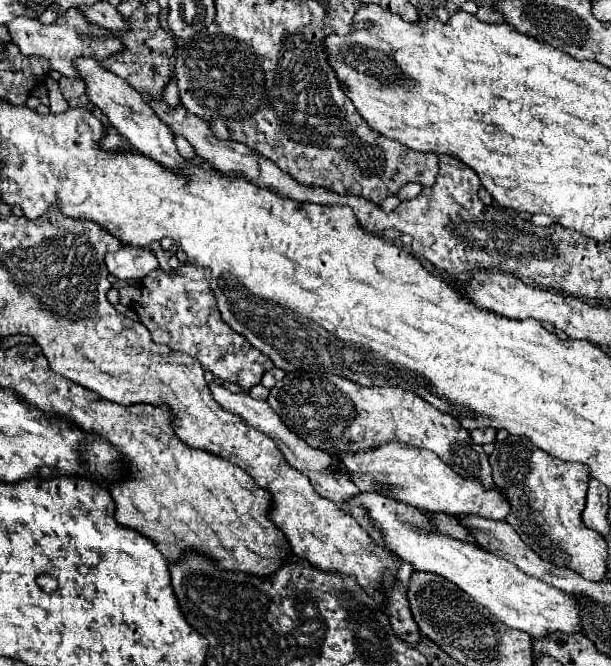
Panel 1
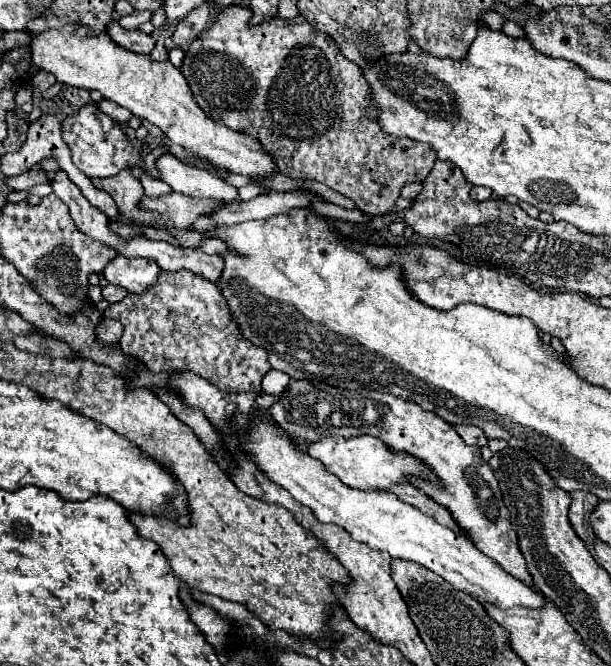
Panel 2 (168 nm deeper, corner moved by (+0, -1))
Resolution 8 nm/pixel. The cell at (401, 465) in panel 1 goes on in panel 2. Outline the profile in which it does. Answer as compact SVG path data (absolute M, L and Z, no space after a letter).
M366 434L352 436L352 438L326 436L316 442L308 442L308 454L320 460L326 466L326 470L338 476L344 484L358 490L388 490L392 484L406 482L404 480L406 474L414 474L420 478L432 476L422 462L406 454L394 454L380 438L366 436Z

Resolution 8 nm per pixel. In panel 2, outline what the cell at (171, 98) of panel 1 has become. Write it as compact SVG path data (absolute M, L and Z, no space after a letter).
M68 24L64 30L42 32L32 40L32 62L40 70L52 72L62 84L98 90L104 98L128 108L134 116L150 120L174 144L230 172L248 176L268 176L276 172L270 152L266 152L254 136L234 132L206 116L196 104L186 78L170 62L154 62L150 56L128 52L114 44L106 32L100 36L88 36L86 32L88 28L76 28L74 24Z

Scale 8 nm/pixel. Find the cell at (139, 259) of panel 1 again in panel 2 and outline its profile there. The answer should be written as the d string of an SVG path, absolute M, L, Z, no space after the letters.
M116 256L106 268L104 278L108 284L126 288L130 294L148 292L158 280L160 268L152 258L126 258Z

